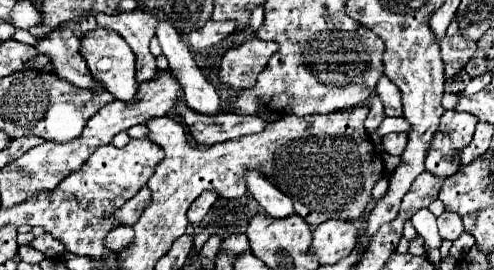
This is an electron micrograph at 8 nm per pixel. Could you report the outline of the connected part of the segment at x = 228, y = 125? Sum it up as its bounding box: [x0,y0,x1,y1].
[177,105,269,145]

